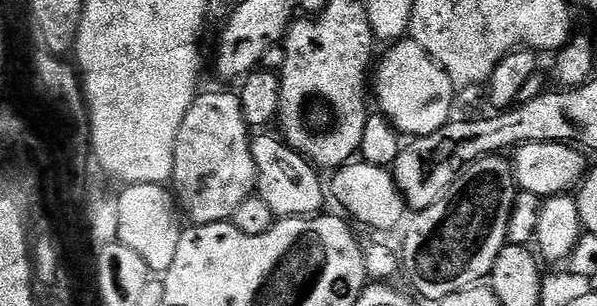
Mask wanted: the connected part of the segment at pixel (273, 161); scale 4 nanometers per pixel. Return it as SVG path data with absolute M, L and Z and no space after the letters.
M258 134L250 141L252 158L256 162L258 183L256 195L269 206L275 217L316 216L323 211L322 203L328 200L328 192L321 180L319 169L305 160L296 150L288 147L277 135Z

